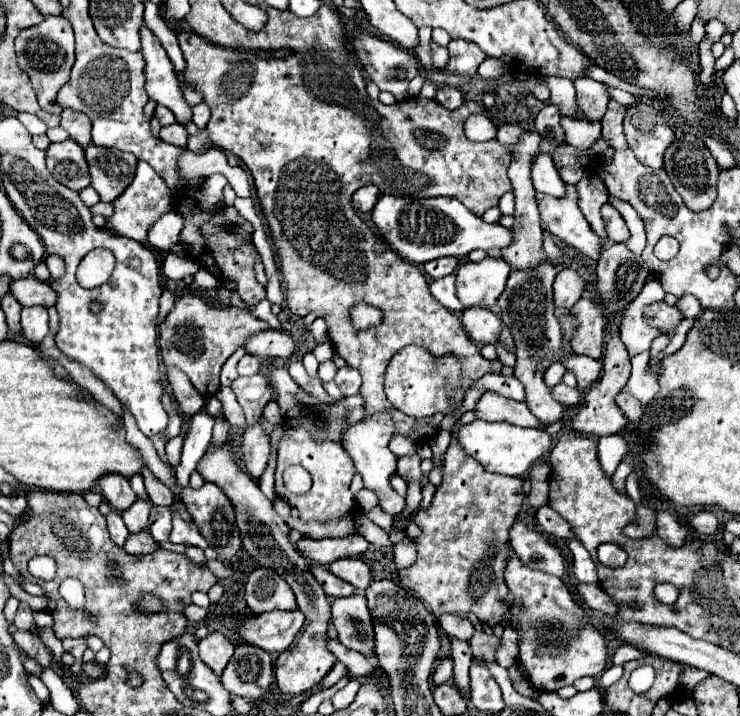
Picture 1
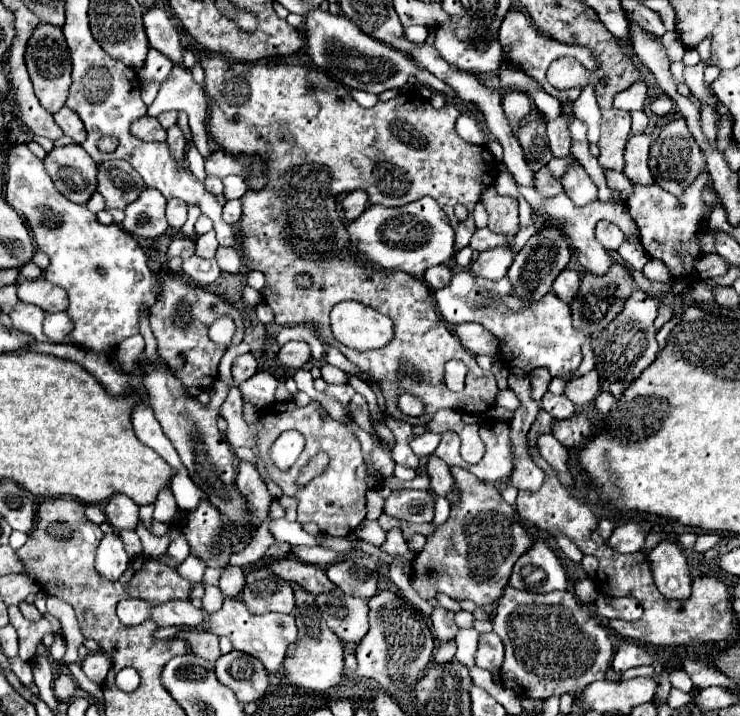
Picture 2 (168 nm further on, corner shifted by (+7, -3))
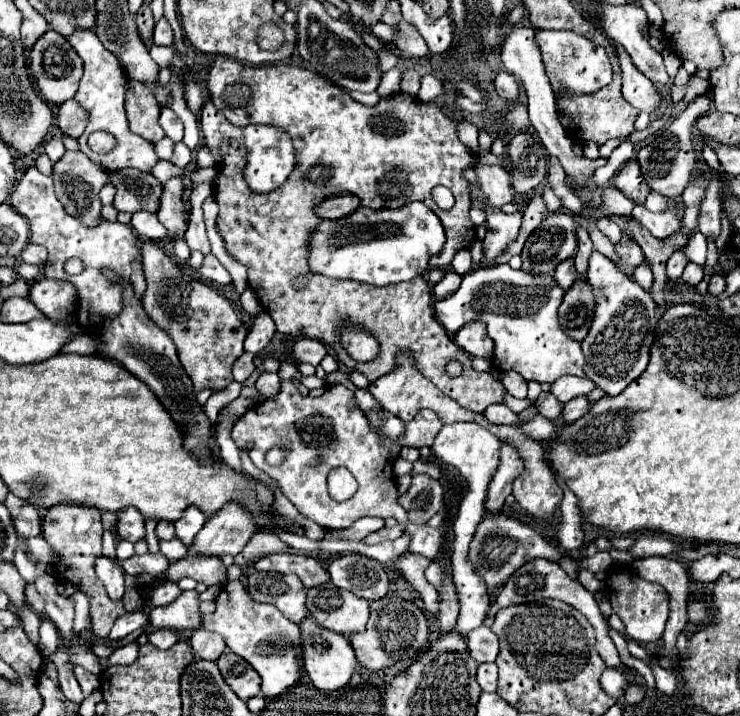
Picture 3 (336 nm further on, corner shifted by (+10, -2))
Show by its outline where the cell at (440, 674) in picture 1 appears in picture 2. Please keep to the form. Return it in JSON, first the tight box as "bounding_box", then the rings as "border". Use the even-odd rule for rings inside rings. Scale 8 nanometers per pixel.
{"bounding_box":[435,641,455,663],"border":[[[455,641],[453,643],[443,643],[437,653],[435,653],[435,663],[447,663],[455,655]]]}

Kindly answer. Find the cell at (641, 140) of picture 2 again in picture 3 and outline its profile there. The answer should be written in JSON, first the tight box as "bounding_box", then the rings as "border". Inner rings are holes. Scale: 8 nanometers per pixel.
{"bounding_box":[614,158,650,204],"border":[[[632,158],[628,160],[620,172],[614,176],[614,186],[618,190],[622,190],[628,198],[632,198],[636,204],[642,204],[646,200],[646,196],[650,194],[650,188],[646,184],[646,180],[642,178],[640,174],[640,166],[638,166],[638,160]]]}

